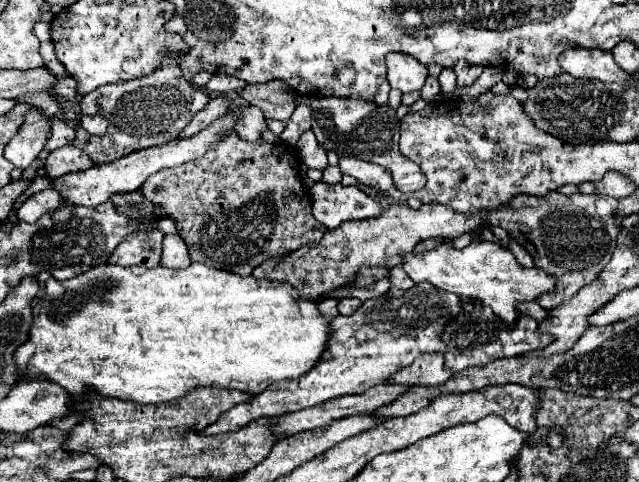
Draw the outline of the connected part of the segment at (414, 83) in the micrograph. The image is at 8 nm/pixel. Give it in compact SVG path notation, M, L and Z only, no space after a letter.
M388 54L386 66L388 66L388 82L392 84L392 88L400 92L420 90L428 76L426 66L416 62L416 58L408 54Z

